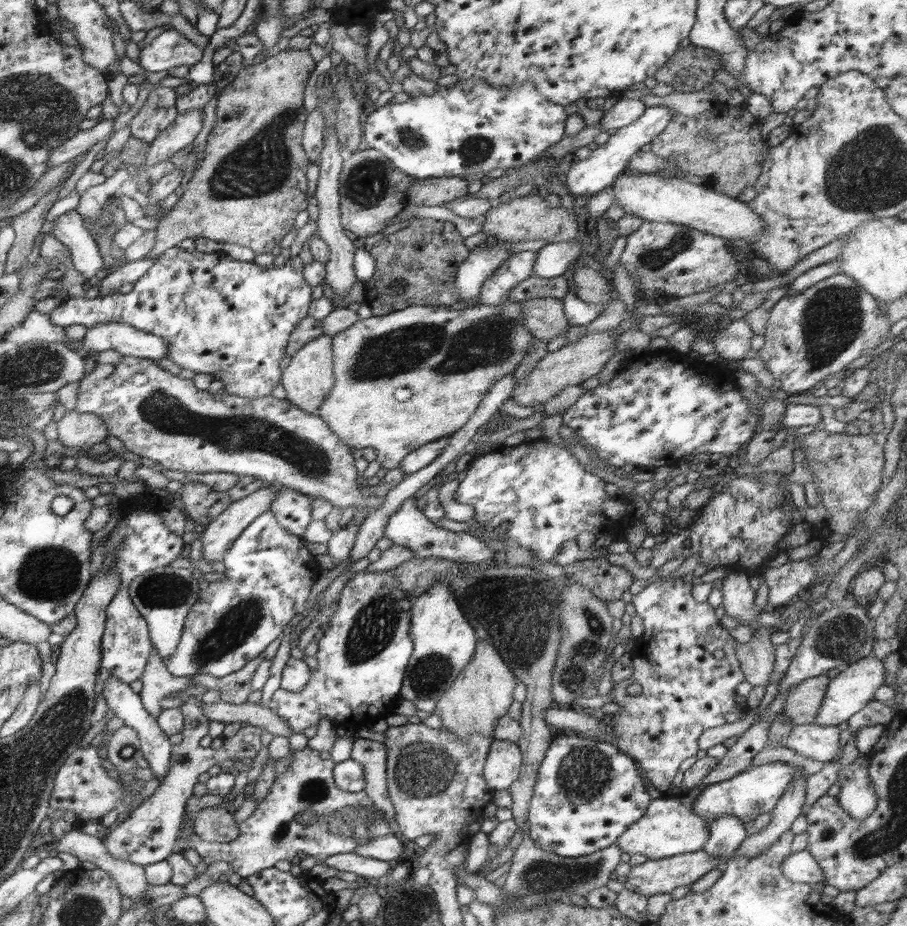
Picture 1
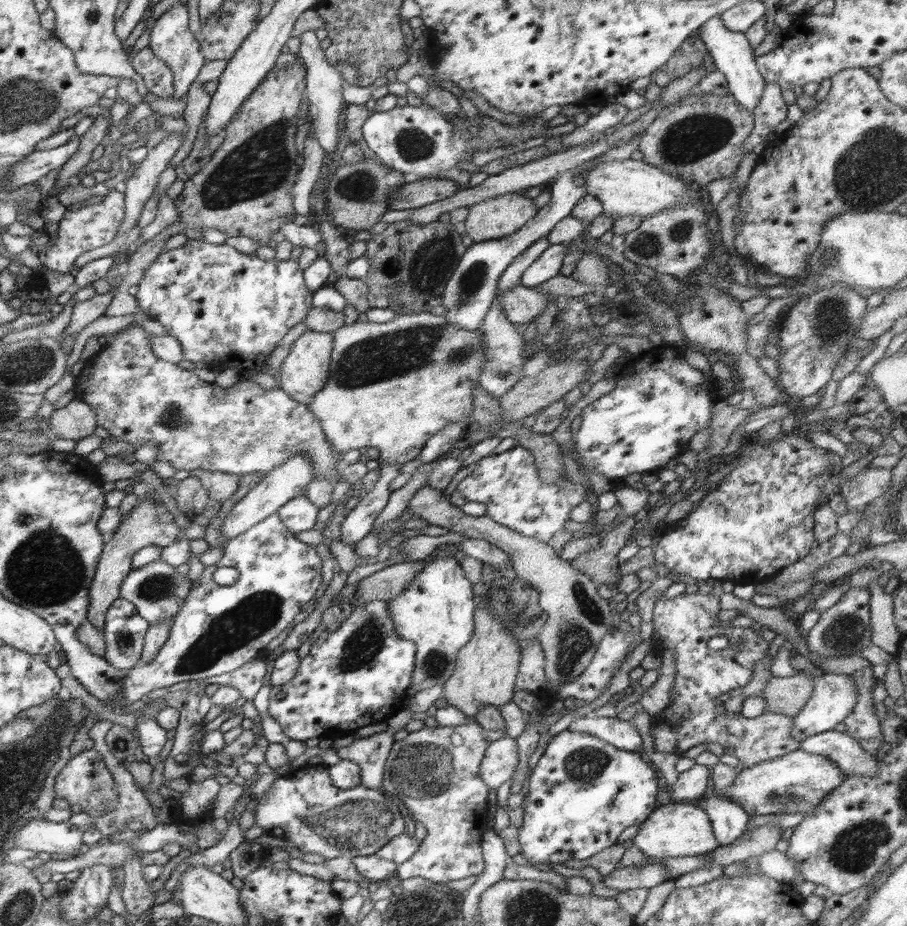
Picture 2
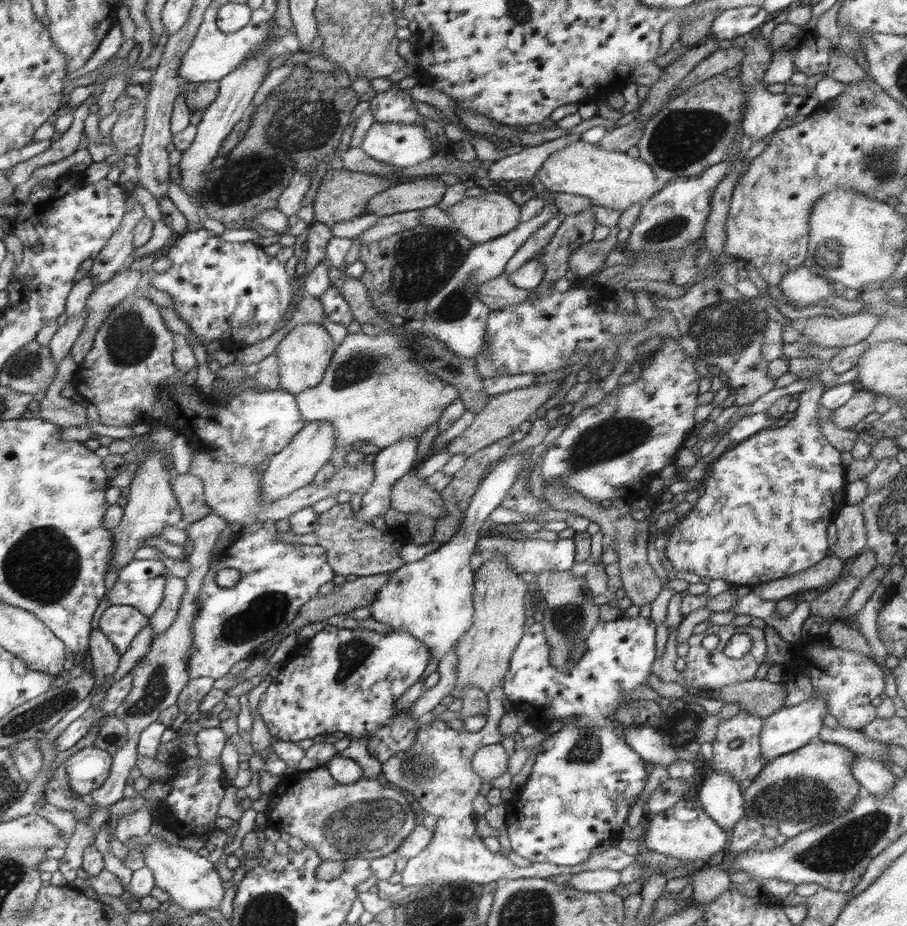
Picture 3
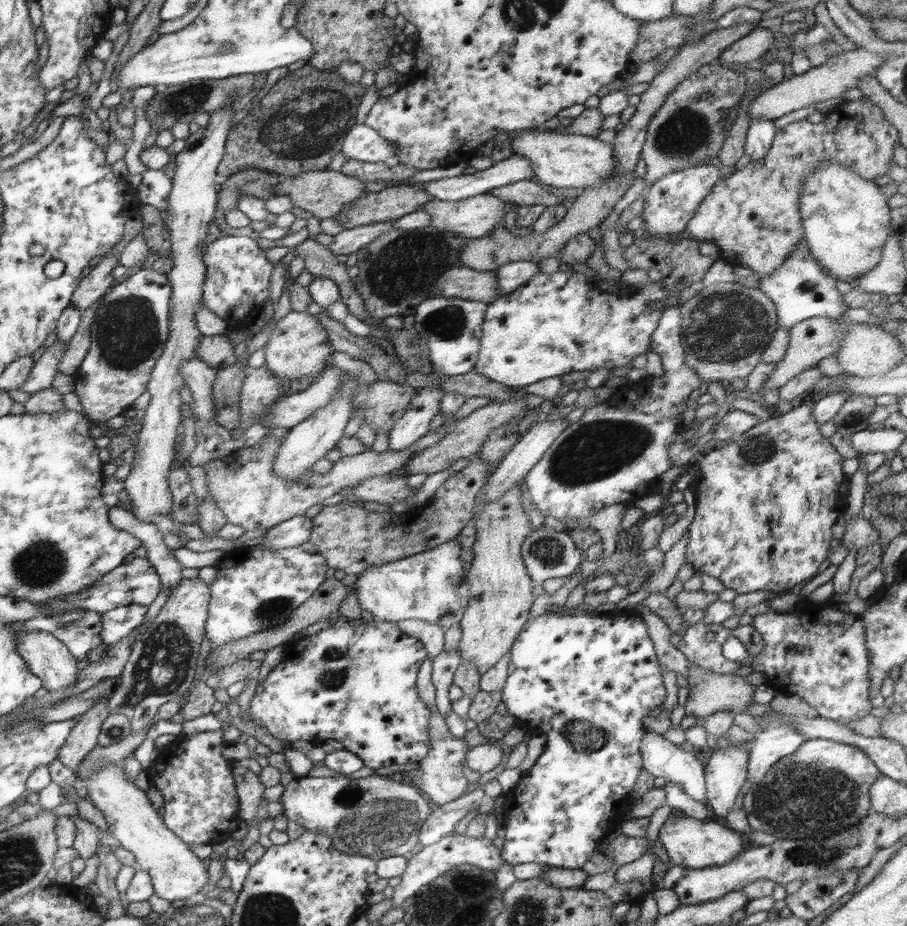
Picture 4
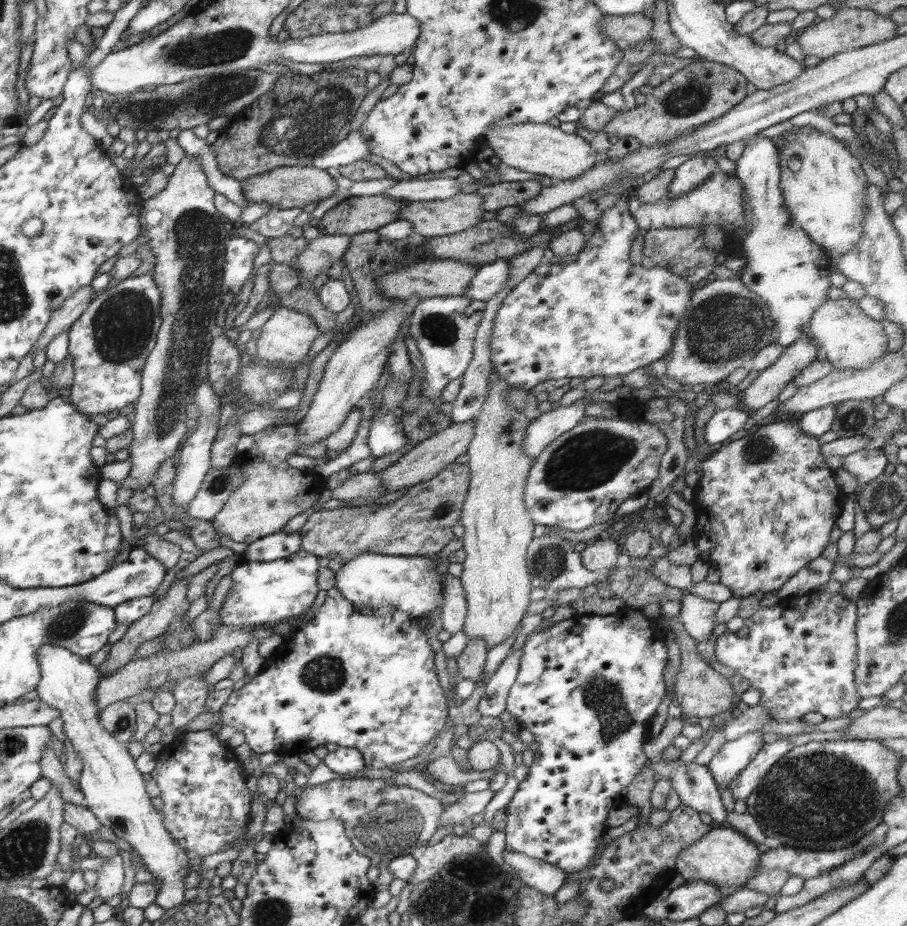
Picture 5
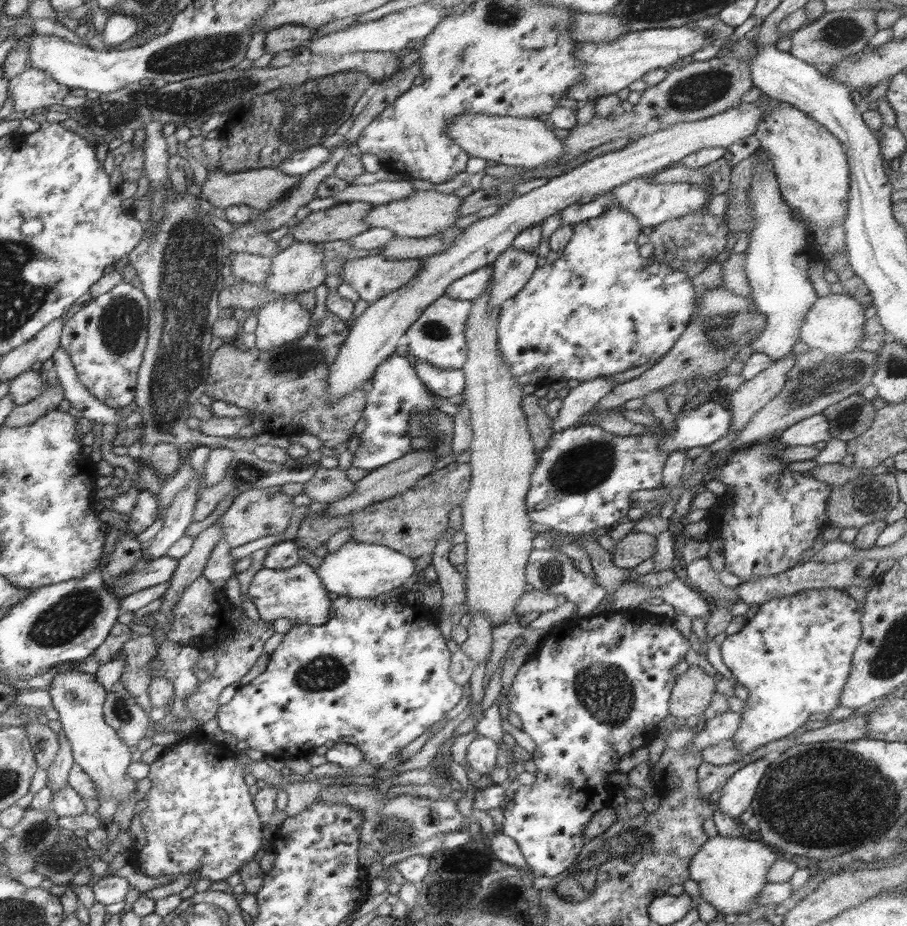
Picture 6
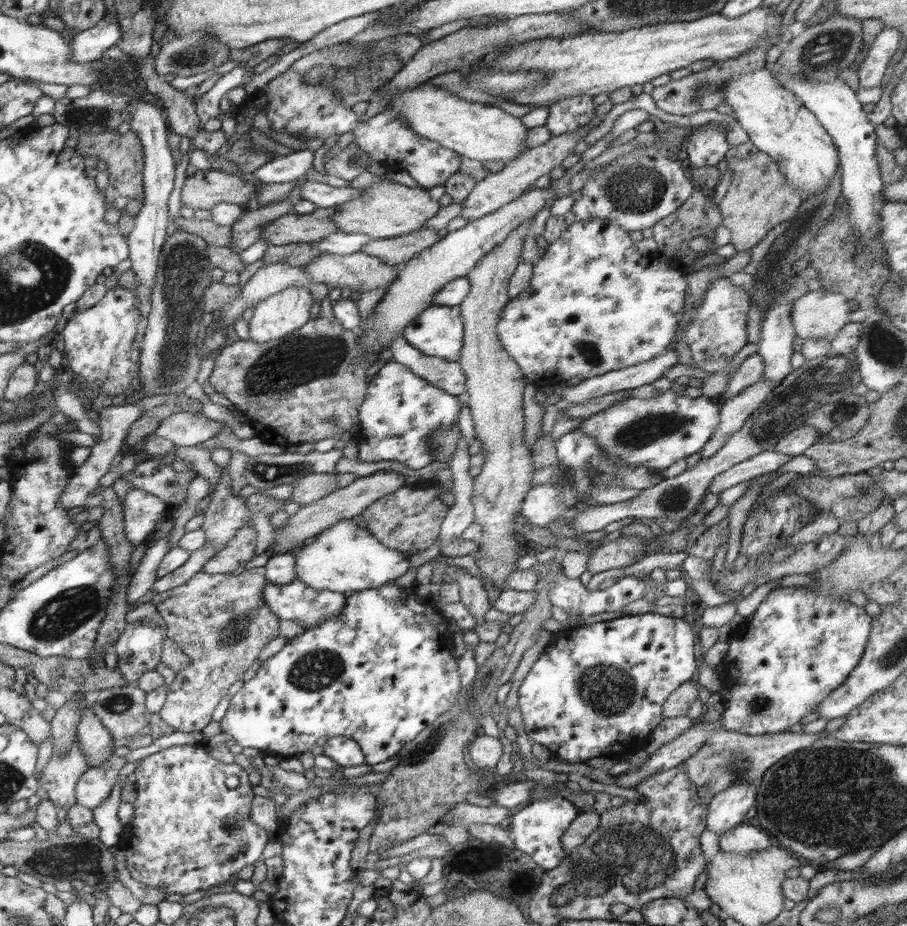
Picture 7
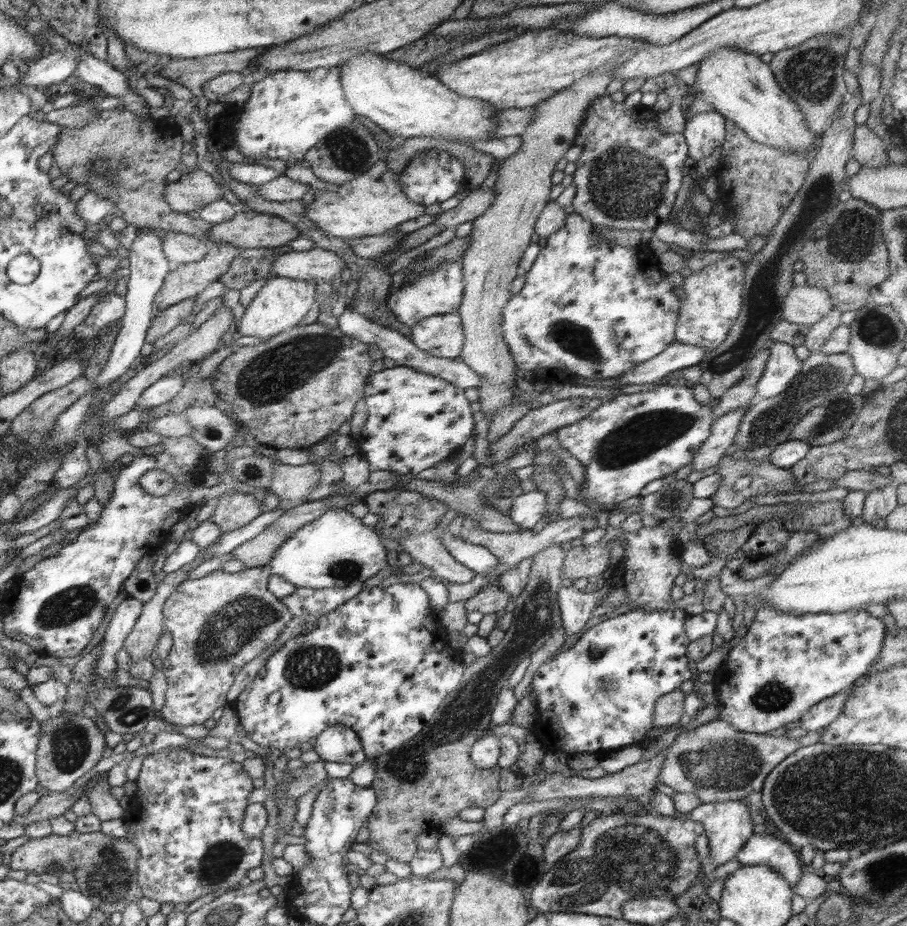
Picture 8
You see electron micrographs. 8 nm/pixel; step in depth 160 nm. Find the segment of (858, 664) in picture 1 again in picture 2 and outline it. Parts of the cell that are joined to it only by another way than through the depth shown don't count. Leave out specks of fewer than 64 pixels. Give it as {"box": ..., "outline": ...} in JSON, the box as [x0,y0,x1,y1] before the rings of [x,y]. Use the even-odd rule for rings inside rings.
{"box":[791,673,857,742],"outline":[[[824,673],[820,678],[814,677],[813,681],[814,690],[810,700],[796,716],[791,718],[793,720],[791,735],[799,742],[809,736],[834,730],[834,726],[844,722],[844,719],[856,706],[857,690],[853,685],[855,682],[851,675]]]}

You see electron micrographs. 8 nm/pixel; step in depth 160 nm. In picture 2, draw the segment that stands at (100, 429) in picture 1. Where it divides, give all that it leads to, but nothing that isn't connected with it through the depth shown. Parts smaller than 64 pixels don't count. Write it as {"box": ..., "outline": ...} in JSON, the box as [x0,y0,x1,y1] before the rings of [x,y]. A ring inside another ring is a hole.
{"box":[50,399,97,441],"outline":[[[73,399],[66,406],[54,410],[50,422],[50,434],[58,439],[80,441],[97,427],[96,413],[89,404]]]}

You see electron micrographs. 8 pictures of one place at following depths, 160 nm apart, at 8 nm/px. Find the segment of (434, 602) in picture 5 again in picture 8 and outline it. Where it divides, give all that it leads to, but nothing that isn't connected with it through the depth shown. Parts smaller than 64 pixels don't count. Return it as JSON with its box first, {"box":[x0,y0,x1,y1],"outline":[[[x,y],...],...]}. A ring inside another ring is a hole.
{"box":[268,508,388,588],"outline":[[[330,508],[320,518],[293,532],[268,565],[274,574],[282,576],[294,587],[344,588],[372,578],[386,568],[388,551],[383,541],[375,528],[364,525],[362,519],[350,511]]]}

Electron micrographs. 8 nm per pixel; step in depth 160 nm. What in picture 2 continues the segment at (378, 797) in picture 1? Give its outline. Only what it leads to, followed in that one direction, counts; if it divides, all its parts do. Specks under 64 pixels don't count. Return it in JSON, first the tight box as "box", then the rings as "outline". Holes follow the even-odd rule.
{"box":[334,707,414,790],"outline":[[[407,707],[402,708],[388,719],[389,728],[386,731],[360,737],[352,744],[334,750],[340,758],[359,764],[364,787],[382,790],[385,765],[395,743],[393,735],[408,723],[414,713]]]}

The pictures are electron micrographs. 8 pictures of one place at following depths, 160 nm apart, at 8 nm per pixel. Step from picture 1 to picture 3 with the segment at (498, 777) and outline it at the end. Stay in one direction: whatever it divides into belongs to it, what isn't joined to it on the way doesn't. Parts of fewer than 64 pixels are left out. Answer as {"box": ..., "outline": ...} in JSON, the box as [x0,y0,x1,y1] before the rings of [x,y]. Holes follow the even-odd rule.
{"box":[471,743,508,783],"outline":[[[502,743],[489,744],[473,754],[471,766],[483,783],[488,783],[507,772],[508,759]]]}

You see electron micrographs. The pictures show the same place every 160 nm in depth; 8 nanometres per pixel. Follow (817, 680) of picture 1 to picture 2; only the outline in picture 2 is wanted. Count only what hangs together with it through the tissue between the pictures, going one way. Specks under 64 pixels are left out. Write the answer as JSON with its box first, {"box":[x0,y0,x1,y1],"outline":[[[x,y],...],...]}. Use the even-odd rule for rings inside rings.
{"box":[761,675,813,718],"outline":[[[808,675],[773,676],[761,694],[765,700],[764,710],[792,718],[810,700],[813,690],[813,678]]]}

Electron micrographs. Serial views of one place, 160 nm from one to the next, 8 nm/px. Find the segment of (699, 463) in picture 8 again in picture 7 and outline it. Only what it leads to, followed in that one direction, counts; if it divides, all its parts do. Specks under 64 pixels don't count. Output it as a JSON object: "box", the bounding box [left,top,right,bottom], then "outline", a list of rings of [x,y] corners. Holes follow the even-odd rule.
{"box":[700,379,774,458],"outline":[[[763,379],[746,388],[742,394],[728,399],[720,408],[720,422],[716,432],[700,452],[702,458],[711,458],[727,444],[731,436],[743,428],[751,413],[759,408],[774,388],[770,380]]]}

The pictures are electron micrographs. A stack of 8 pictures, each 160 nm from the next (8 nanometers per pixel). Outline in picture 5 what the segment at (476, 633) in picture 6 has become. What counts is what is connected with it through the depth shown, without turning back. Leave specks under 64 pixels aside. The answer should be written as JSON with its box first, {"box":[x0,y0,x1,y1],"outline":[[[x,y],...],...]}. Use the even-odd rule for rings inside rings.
{"box":[457,636,487,683],"outline":[[[479,636],[468,639],[462,654],[457,658],[460,679],[477,683],[483,676],[487,652],[485,640]]]}

